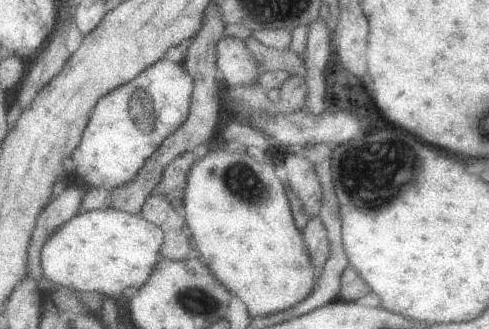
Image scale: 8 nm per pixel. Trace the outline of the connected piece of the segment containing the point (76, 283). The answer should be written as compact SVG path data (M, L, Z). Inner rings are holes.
M91 210L65 222L43 246L43 272L55 286L75 292L101 292L115 302L127 288L149 282L155 264L161 262L165 232L159 224L123 210Z

